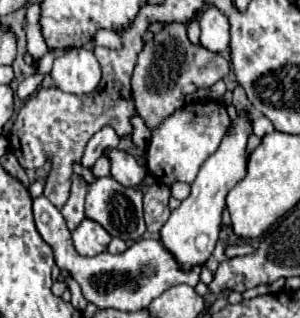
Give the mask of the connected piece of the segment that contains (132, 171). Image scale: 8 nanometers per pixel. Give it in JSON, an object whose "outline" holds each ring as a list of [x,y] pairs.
{"outline":[[[104,149],[104,157],[110,161],[110,175],[122,185],[138,185],[144,179],[144,169],[138,161],[120,149]]]}

